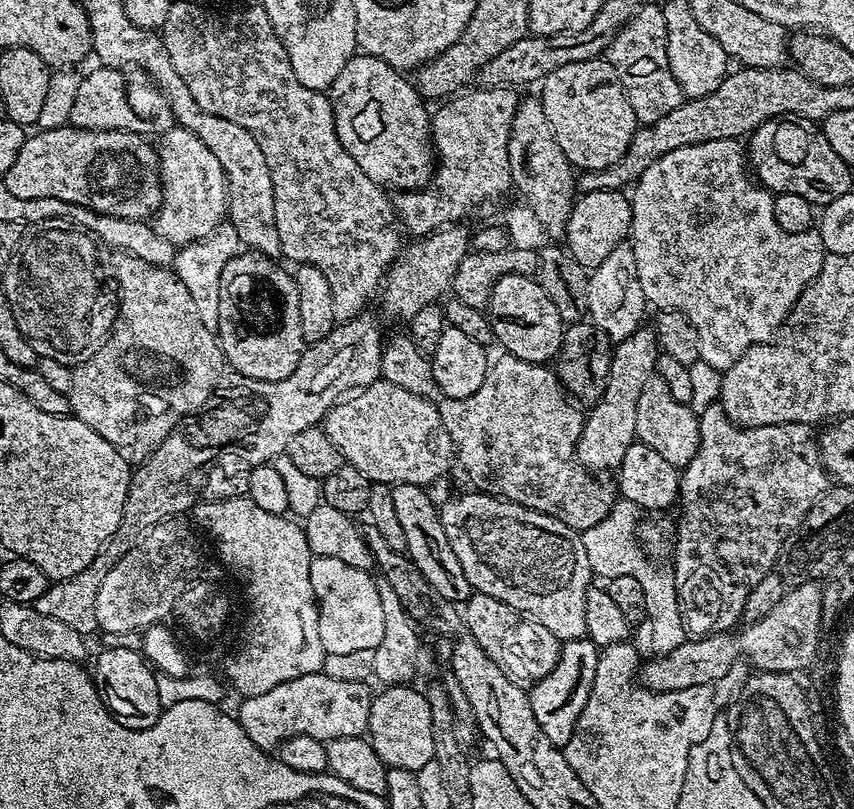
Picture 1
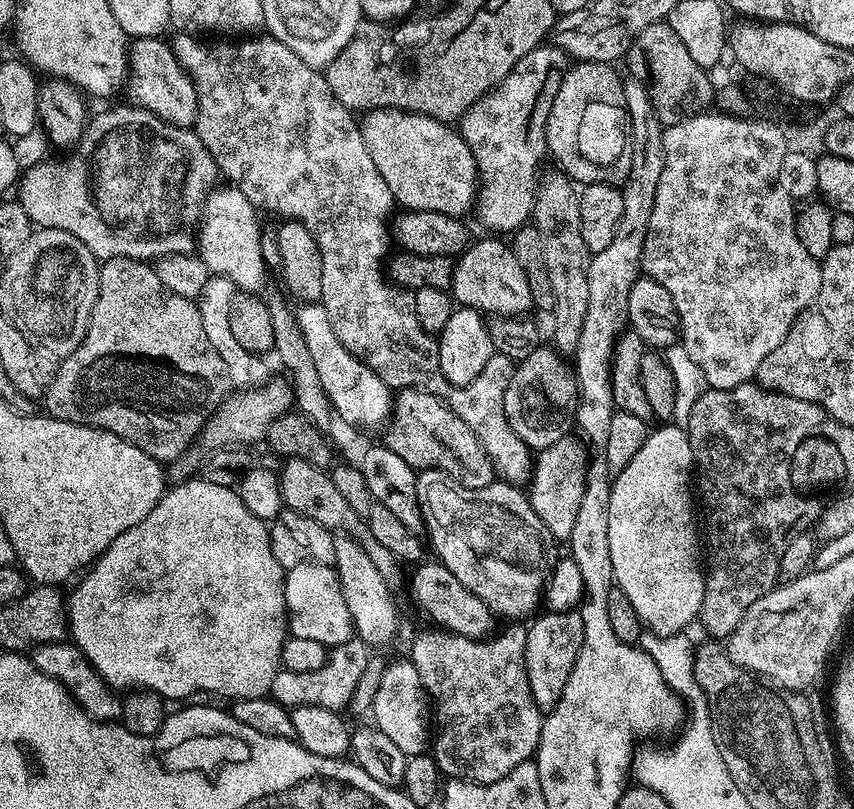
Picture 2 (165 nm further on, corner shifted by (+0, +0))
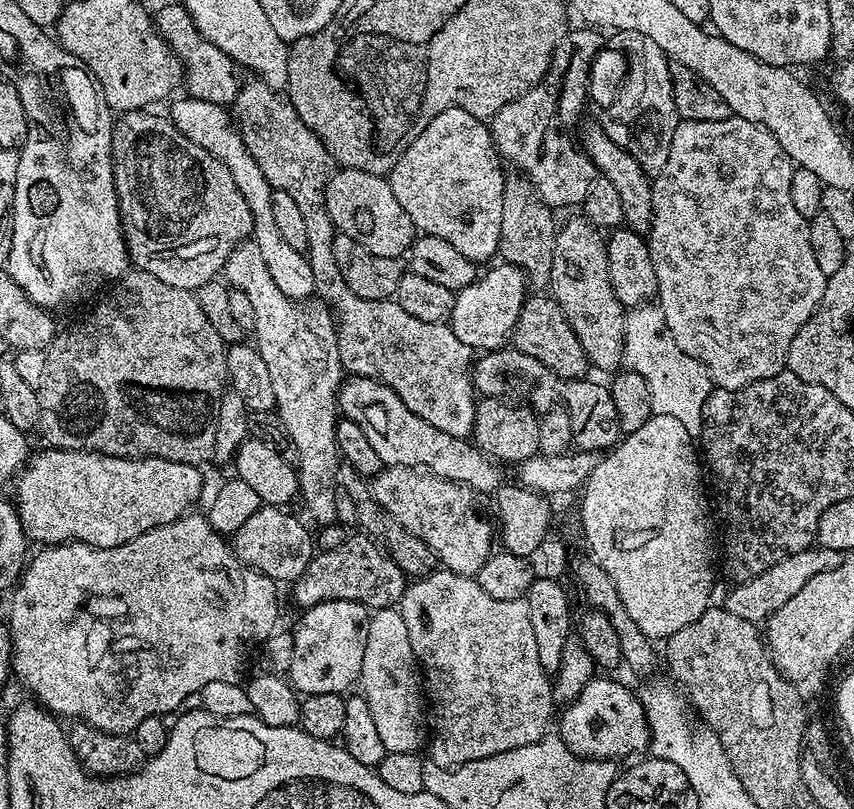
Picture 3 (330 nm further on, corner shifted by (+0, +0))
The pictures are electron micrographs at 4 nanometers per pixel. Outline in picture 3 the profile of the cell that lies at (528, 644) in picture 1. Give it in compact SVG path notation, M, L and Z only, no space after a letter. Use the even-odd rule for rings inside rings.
M367 534L359 535L346 537L341 544L334 545L329 552L317 551L313 555L312 561L306 566L306 570L302 570L300 577L291 585L292 596L300 603L301 609L318 606L323 600L353 600L366 605L369 610L399 605L406 587L404 571L392 561L391 556L373 537Z

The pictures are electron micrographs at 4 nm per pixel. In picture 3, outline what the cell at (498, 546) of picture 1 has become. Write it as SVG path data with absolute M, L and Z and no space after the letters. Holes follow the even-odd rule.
M395 466L381 467L378 475L371 477L370 483L374 498L380 504L381 508L384 509L385 513L387 513L391 519L398 521L403 528L410 530L410 534L418 534L418 538L422 538L422 542L426 542L426 546L430 546L430 550L436 555L437 561L439 561L447 571L456 572L460 576L475 577L478 569L480 569L480 567L488 561L488 557L492 555L494 551L494 545L492 545L492 530L494 534L494 524L492 520L490 522L484 517L484 508L480 505L481 497L472 488L466 487L465 484L459 484L453 480L436 476L432 472L425 472L422 468L398 468Z

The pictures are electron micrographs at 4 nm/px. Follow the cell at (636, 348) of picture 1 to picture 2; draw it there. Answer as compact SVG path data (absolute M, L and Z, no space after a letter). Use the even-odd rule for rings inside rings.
M569 434L554 442L554 446L539 449L535 453L532 475L526 485L528 501L534 514L542 518L545 533L560 542L568 541L574 530L574 518L578 518L578 505L582 502L582 490L586 486L588 465L583 447L585 445L575 435Z

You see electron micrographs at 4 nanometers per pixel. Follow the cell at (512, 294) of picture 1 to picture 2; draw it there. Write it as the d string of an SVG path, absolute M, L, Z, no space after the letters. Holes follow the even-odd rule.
M485 236L486 238L469 243L463 252L455 259L452 269L452 287L450 289L453 299L461 307L470 307L481 313L493 316L517 316L527 313L533 307L530 284L526 282L526 274L514 257L511 245L507 241L500 241L496 236Z

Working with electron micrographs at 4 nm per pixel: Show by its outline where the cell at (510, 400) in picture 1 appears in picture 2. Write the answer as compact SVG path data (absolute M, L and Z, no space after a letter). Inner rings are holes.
M181 31L176 35L180 36L171 37L170 40L172 49L180 65L184 67L186 75L192 79L192 85L198 100L198 114L194 125L196 137L200 139L202 146L206 146L206 150L210 150L219 175L223 179L225 176L228 179L225 181L231 187L242 190L242 194L246 194L248 201L257 210L269 208L270 211L277 212L280 218L284 220L301 220L306 226L306 230L310 230L310 234L314 234L314 242L318 242L318 250L322 254L322 298L319 303L324 305L326 314L330 314L330 326L334 326L334 334L338 334L338 342L342 342L342 346L346 346L346 350L350 350L350 354L354 354L362 362L366 362L366 366L370 366L370 370L374 374L378 374L378 378L382 378L382 382L386 382L389 388L393 390L419 388L444 401L450 410L462 418L462 421L466 422L470 430L473 431L474 436L484 448L485 454L495 468L495 475L501 481L510 484L517 486L527 485L532 475L534 456L526 444L518 438L518 434L514 434L514 430L510 430L508 420L504 416L504 395L506 394L506 386L512 377L514 361L508 356L494 354L490 358L490 362L486 362L486 370L482 370L482 374L478 374L478 378L474 378L474 382L463 386L451 384L442 374L437 341L434 339L433 333L422 330L422 322L418 322L418 318L414 314L412 292L382 278L382 261L389 255L390 224L388 219L393 215L392 208L394 209L390 186L386 186L382 174L378 174L378 166L374 166L374 158L370 158L370 150L366 150L366 142L360 133L357 117L349 112L348 108L342 106L338 102L338 98L334 98L334 94L328 85L327 75L321 69L312 68L306 62L302 62L302 58L298 58L298 54L294 54L294 50L290 50L290 46L278 42L273 36L267 34L260 34L255 38L241 39L244 40L241 44L235 44L232 41L235 39L232 38L201 38L199 35L186 31Z

